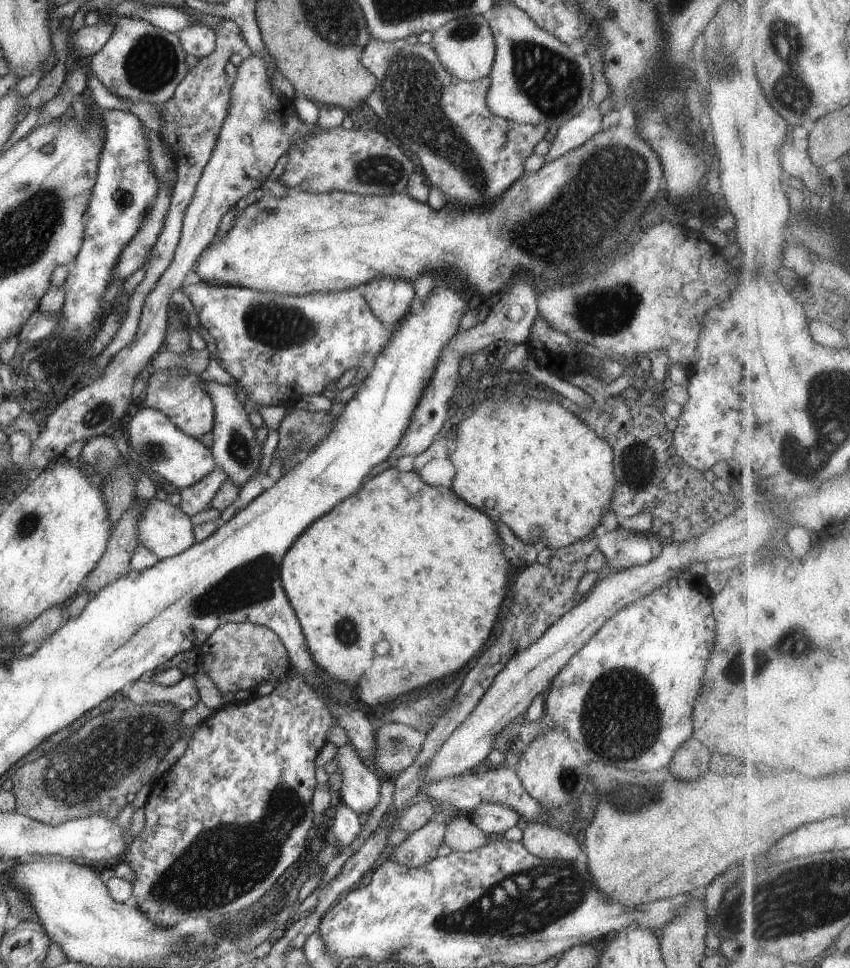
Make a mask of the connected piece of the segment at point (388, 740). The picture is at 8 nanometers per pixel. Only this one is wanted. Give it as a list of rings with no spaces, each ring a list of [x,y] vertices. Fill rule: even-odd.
[[[389,722],[380,724],[373,735],[376,744],[373,766],[376,773],[391,777],[406,770],[414,762],[424,744],[426,733]]]

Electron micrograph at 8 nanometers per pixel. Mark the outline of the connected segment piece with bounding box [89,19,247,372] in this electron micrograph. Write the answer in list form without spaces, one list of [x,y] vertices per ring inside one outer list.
[[[228,19],[219,20],[219,28],[210,27],[216,33],[215,49],[200,60],[200,63],[188,70],[186,76],[179,82],[175,93],[161,104],[161,125],[157,130],[164,144],[170,149],[171,158],[177,167],[177,180],[173,186],[171,205],[167,214],[163,229],[156,239],[155,245],[150,250],[150,264],[146,277],[136,286],[134,294],[129,296],[129,304],[125,318],[113,336],[112,341],[96,356],[90,356],[94,368],[92,372],[98,372],[108,366],[111,358],[124,347],[129,347],[134,335],[138,330],[139,318],[146,297],[157,285],[160,275],[170,266],[174,251],[180,242],[183,218],[195,193],[196,185],[200,180],[206,163],[210,160],[212,151],[217,143],[217,138],[225,123],[231,107],[231,83],[224,71],[230,56],[246,48],[247,42],[240,38],[240,29],[234,21]]]

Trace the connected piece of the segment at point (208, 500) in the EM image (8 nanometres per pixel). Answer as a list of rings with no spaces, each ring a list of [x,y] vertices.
[[[214,469],[208,476],[191,487],[183,489],[179,507],[189,517],[212,507],[212,499],[225,481],[227,474],[222,469]]]

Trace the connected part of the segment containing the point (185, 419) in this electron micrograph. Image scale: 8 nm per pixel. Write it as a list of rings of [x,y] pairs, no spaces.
[[[186,369],[152,371],[146,388],[144,404],[148,408],[163,412],[188,438],[199,439],[213,429],[214,407],[212,399],[201,386],[202,376]]]

